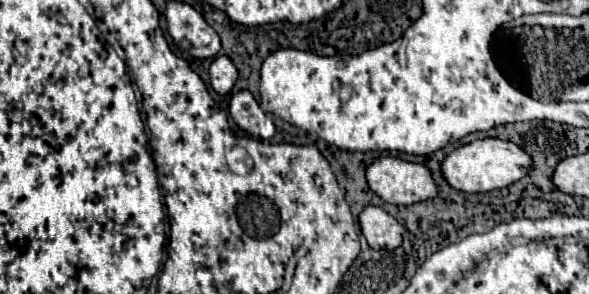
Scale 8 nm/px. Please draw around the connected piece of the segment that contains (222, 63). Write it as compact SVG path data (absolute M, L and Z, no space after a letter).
M221 55L221 57L213 59L213 63L209 67L209 81L211 81L211 87L221 95L225 95L233 89L235 81L237 81L237 69L229 57Z

